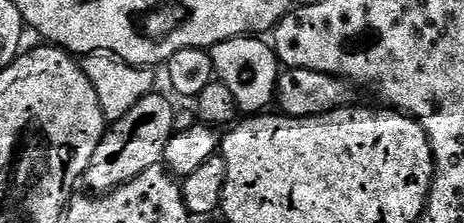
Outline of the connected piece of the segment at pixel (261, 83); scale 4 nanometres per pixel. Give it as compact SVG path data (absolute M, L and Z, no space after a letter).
M256 35L231 37L222 43L213 45L210 50L210 65L215 76L230 92L238 103L241 114L260 115L269 104L273 104L276 95L276 81L282 72L282 66L276 59L276 50Z

